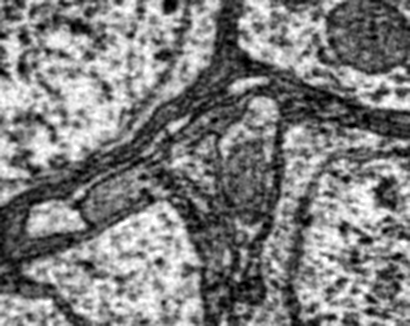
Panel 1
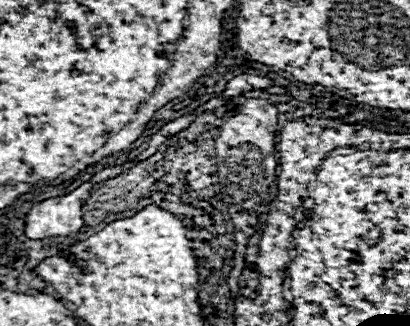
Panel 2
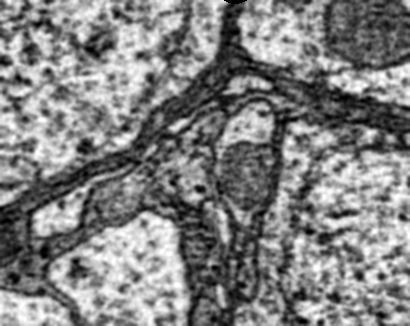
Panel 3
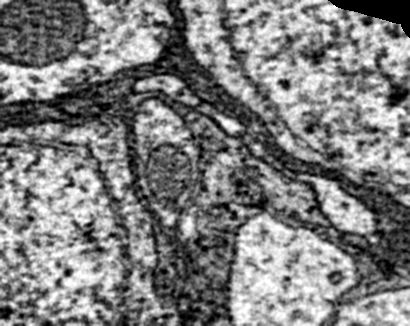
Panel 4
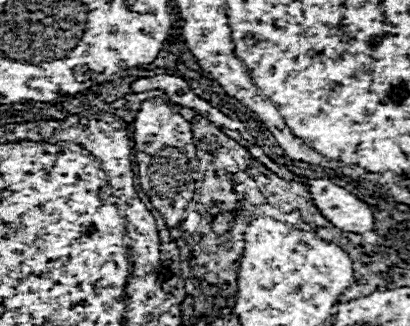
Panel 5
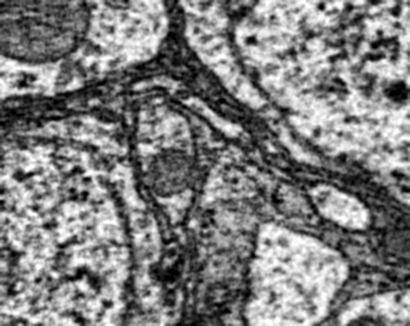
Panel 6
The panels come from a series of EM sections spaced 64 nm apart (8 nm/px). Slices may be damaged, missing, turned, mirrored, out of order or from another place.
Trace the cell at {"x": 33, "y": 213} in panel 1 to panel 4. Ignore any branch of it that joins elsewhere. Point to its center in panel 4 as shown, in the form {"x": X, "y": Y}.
{"x": 346, "y": 213}

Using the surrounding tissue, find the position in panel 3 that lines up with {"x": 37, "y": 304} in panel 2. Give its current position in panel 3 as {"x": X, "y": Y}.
{"x": 37, "y": 304}

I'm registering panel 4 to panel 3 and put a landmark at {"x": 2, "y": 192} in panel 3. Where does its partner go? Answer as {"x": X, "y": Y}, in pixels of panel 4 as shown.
{"x": 407, "y": 192}

